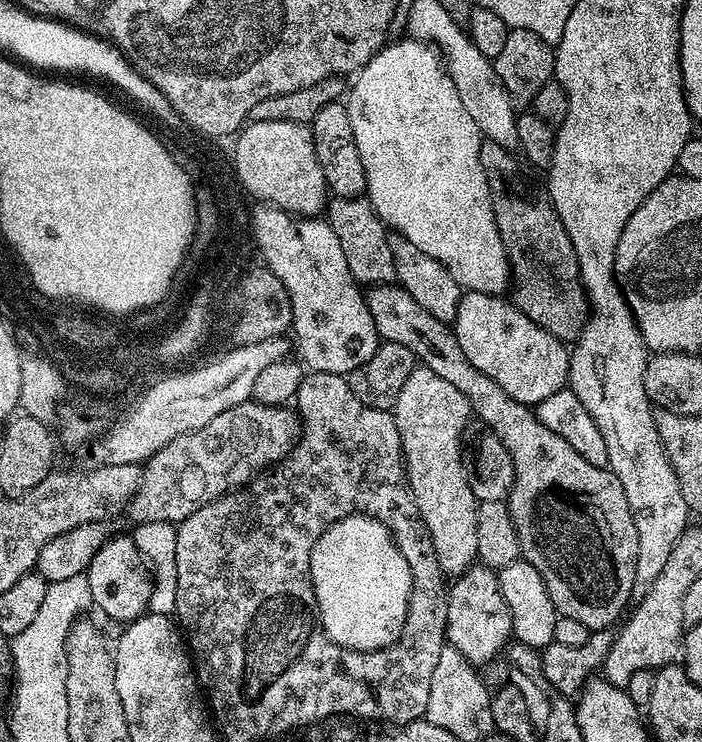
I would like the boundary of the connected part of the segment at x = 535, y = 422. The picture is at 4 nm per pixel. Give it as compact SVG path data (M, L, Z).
M399 283L373 284L367 289L366 299L370 318L374 318L381 341L389 340L406 346L406 350L410 350L423 367L434 370L438 378L446 378L446 382L462 390L475 419L494 430L494 434L502 438L502 446L510 450L510 458L514 462L514 482L506 503L510 518L514 518L514 530L518 530L520 554L523 560L534 566L534 570L538 570L538 574L542 574L546 594L550 594L550 602L554 602L557 613L582 622L589 633L611 629L611 624L615 625L625 615L628 600L633 599L634 566L638 562L638 530L634 530L634 514L630 514L630 502L626 502L622 482L618 482L611 468L599 468L586 462L586 458L582 458L582 454L578 454L566 438L542 426L529 405L510 398L510 394L506 394L494 378L486 378L486 374L470 366L470 358L466 358L462 346L458 346L455 331L445 321L422 310L422 306L418 306L418 302L414 302L414 298L410 298L408 291Z

